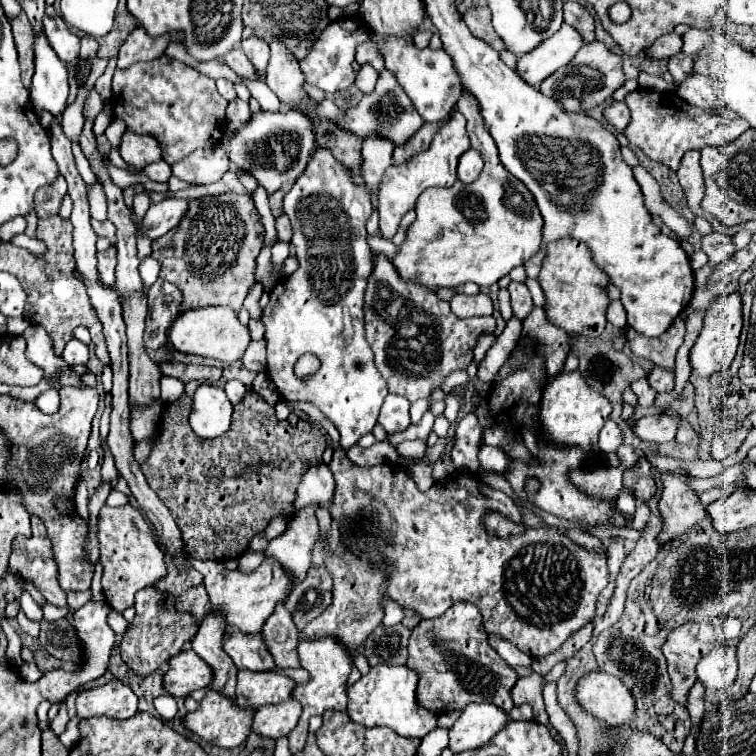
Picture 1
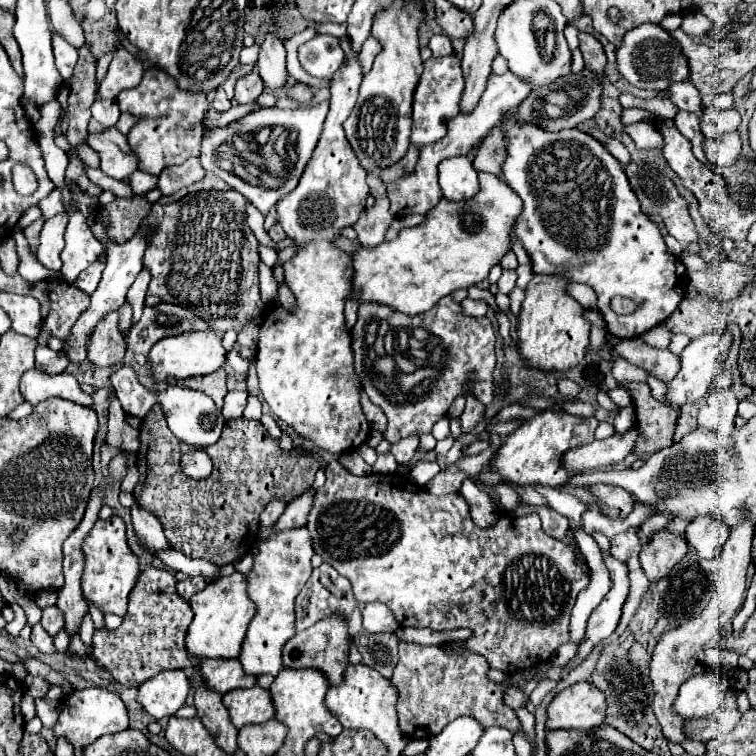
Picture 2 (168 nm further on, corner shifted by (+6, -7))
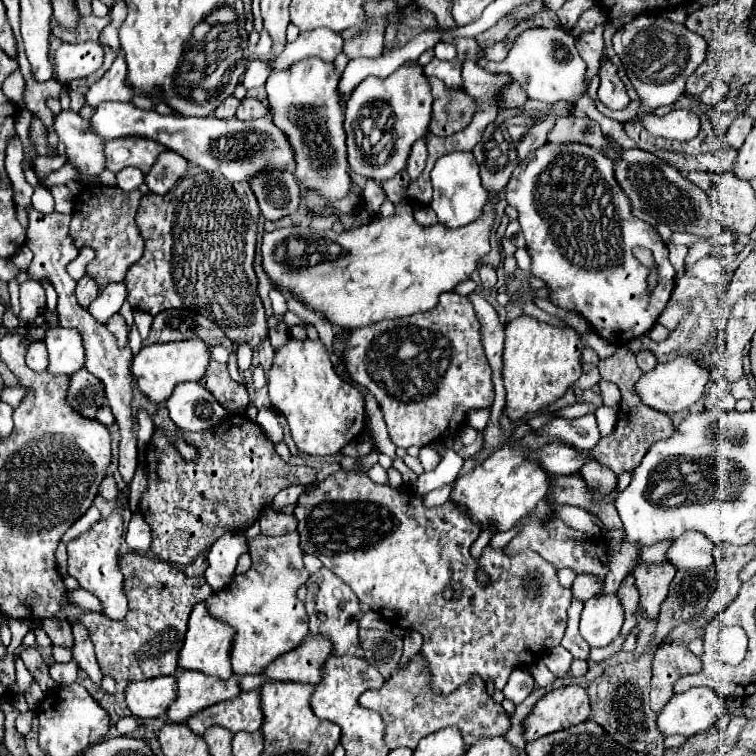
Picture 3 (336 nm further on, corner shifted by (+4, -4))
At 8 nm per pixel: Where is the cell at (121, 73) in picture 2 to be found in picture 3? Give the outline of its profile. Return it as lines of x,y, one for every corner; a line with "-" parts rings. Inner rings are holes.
120,51
104,77
96,81
86,93
86,103
90,107
98,107
102,101
132,101
134,95
136,91
126,83
126,61
122,59

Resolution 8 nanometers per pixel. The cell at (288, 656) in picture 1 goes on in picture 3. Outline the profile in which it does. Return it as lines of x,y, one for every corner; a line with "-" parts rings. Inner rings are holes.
288,533
282,537
268,537
268,535
256,535
252,539
248,539
248,553
252,557
252,567
242,573
236,575
230,585
218,593
212,593
206,603
208,603
208,611
210,615
230,623
236,629
234,635
234,643
232,643
232,669
236,675
252,675
252,673
262,673
276,657
288,653
290,649
298,647
308,635
308,615
304,609
304,603
296,597
298,589
304,587
304,583
308,581
310,573
306,571
304,563
302,563
302,549
300,549
300,535

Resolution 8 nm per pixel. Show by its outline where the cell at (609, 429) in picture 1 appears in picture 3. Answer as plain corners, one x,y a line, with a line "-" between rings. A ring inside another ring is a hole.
598,407
596,409
596,419
598,419
598,429
600,429
600,435
606,437
614,431
614,423
616,423
616,409
612,407

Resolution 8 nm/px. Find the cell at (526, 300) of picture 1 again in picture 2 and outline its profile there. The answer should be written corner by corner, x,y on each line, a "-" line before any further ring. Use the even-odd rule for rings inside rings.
504,270
498,280
498,290
504,294
510,294
516,284
516,270

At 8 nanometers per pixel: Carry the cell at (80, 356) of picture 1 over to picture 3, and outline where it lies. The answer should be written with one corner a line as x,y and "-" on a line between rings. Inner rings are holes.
36,341
36,343
30,343
28,345
26,365
32,371
38,371
38,373
46,371
46,367
48,367
48,351
46,351
46,345
42,341

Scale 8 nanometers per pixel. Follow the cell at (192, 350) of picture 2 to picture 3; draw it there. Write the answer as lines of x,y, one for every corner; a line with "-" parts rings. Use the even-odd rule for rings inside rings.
188,339
142,347
140,353
134,355
132,359
132,373
144,395
148,395
154,403
164,403
178,383
202,379
208,365
210,365
210,345
202,339

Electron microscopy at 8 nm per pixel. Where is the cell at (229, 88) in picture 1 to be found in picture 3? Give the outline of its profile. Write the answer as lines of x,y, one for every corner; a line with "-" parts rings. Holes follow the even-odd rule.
230,95
228,99
224,99
218,107
216,107
216,117
220,117
220,119
230,119
230,117
234,117
234,113
236,113
236,107
238,107
238,99
234,97
234,95

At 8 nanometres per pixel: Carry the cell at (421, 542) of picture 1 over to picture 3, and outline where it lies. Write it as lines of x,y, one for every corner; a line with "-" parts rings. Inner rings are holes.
336,471
314,493
298,499
294,515
298,517
300,547
304,553
316,555
324,567
332,569
352,587
362,603
370,605
392,625
422,633
422,655
430,663
434,689
440,693
452,693
458,685
470,681
474,673
484,681
490,677
496,689
502,689
516,667
532,665
562,641
572,591
558,583
558,569
536,551
530,551
530,555
528,551
508,555
504,549
488,545
478,559
472,557
470,547
480,535
480,525
470,519
466,507
454,501
446,501
440,507
426,507
422,495
410,495
406,503
406,489
374,483
368,475
-
478,571
488,575
486,585
480,585
476,579

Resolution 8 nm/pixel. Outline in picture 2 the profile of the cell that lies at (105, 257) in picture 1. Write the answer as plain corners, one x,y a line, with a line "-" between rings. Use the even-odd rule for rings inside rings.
94,262
92,266
88,266
88,268
76,278
74,286
80,288
82,292
86,292
86,294
92,294
92,290
96,290
96,286
98,286
98,282
100,282
102,270
104,270
104,264
102,264
102,262

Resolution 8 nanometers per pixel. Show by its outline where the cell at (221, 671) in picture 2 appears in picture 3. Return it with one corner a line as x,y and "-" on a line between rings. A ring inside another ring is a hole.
182,671
178,677
178,699
170,707
168,721
186,723
194,711
216,705
226,699
234,699
240,693
238,675
230,679
216,679
202,671

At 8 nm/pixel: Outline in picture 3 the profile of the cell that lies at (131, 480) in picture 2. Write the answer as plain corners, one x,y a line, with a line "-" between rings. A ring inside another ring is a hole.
112,475
104,477
102,485
100,485
100,491
98,491
104,499
116,499
118,497
118,487
116,487
116,481

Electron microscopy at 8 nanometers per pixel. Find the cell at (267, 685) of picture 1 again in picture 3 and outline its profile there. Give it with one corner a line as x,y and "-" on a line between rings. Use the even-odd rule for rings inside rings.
260,691
240,693
232,701
222,701
214,707
206,707
190,717
188,725
194,733
202,735
210,725
222,725
232,733
238,731
258,731
262,727
264,713
260,703

